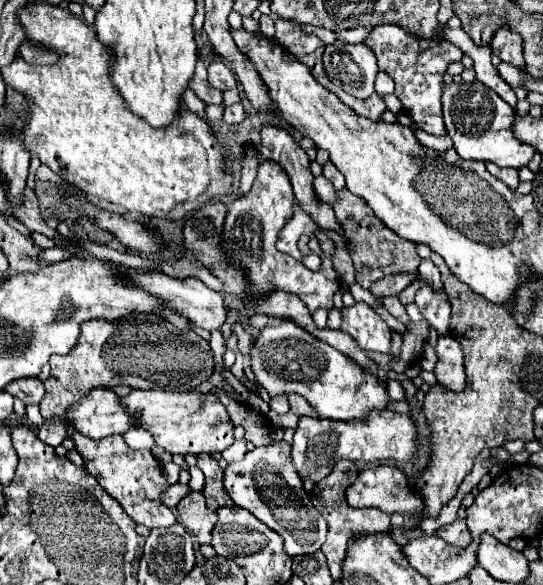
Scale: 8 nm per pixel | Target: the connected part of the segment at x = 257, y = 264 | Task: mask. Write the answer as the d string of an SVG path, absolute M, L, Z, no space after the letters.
M261 161L259 173L255 177L255 183L251 191L245 197L239 197L237 201L231 203L227 219L225 219L225 251L229 257L237 259L241 265L245 265L247 281L251 283L251 291L255 295L265 295L271 289L281 289L281 291L291 291L299 295L309 311L313 313L317 307L331 309L333 307L333 295L339 291L339 279L337 273L331 267L331 251L333 243L327 236L317 231L315 236L319 245L325 253L322 256L322 265L319 271L309 271L301 261L277 251L277 235L283 229L283 225L291 219L293 215L293 189L289 187L289 177L277 163L265 163Z

